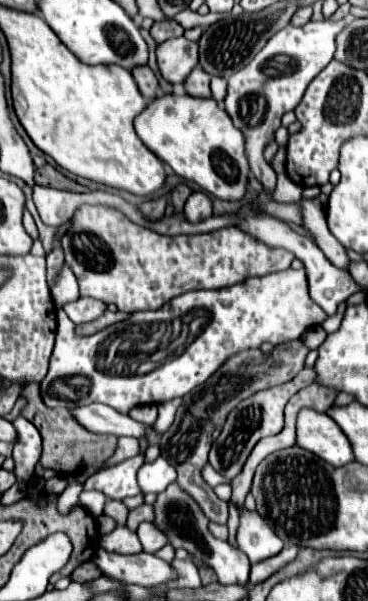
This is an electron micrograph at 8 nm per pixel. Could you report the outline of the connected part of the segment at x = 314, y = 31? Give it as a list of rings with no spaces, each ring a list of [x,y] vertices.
[[[347,19],[309,21],[303,27],[287,25],[267,41],[267,45],[253,57],[247,67],[227,79],[229,85],[225,97],[225,111],[229,113],[233,123],[245,133],[245,149],[251,171],[265,185],[267,195],[271,195],[275,189],[275,171],[265,161],[263,151],[267,143],[275,141],[275,131],[281,127],[281,117],[299,105],[307,85],[331,63],[337,49],[337,33],[341,33],[347,25]]]

